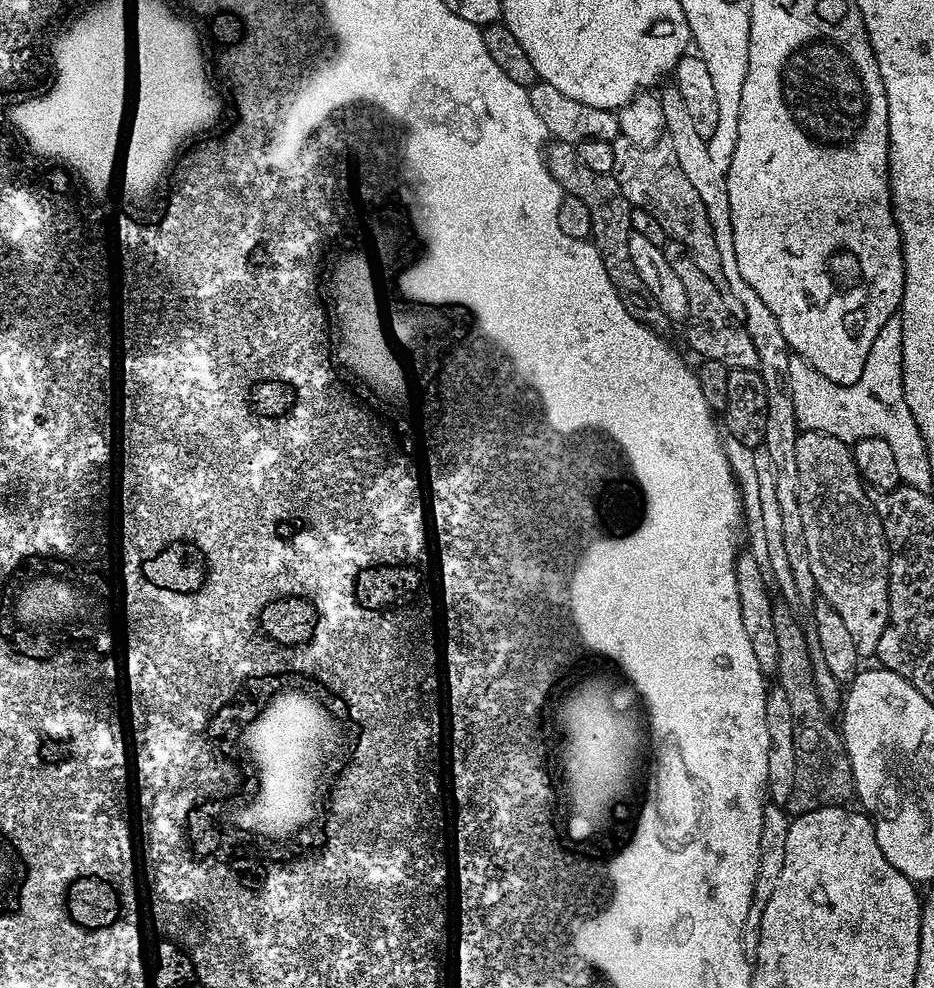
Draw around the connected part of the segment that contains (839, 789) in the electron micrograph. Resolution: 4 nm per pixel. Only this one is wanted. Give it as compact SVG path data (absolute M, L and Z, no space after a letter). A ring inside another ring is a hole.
M781 615L774 622L774 635L778 637L778 686L786 690L786 696L790 698L790 710L794 714L794 758L796 759L796 773L794 774L794 790L792 791L791 807L796 807L797 813L812 812L816 808L835 808L844 806L854 796L852 782L852 764L848 760L848 751L844 749L841 733L828 721L829 713L820 701L820 695L816 689L816 673L814 671L814 659L808 650L808 640L804 637L804 628L792 616Z

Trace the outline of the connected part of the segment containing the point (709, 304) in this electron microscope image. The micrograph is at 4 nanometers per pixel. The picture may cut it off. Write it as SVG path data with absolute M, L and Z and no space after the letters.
M668 240L663 245L663 250L674 274L678 274L678 278L682 278L682 286L686 286L686 298L690 302L686 321L688 344L697 352L697 357L722 362L730 370L733 368L756 368L758 350L754 350L754 342L750 342L750 334L744 329L741 317L730 307L721 285L713 277L707 276L692 261L686 246L682 246L677 240Z

